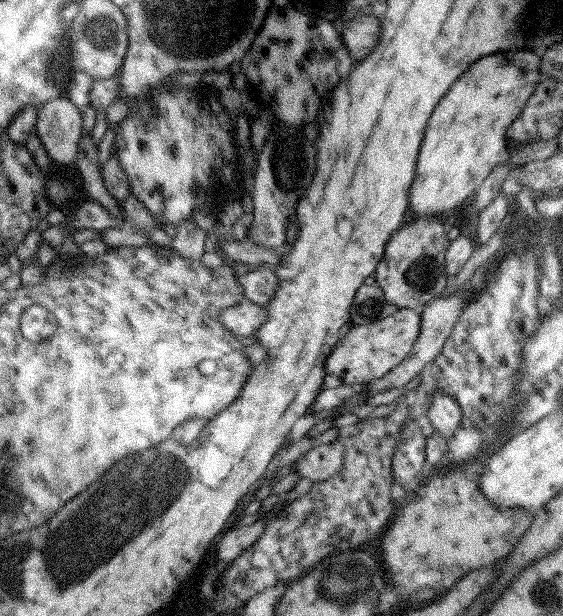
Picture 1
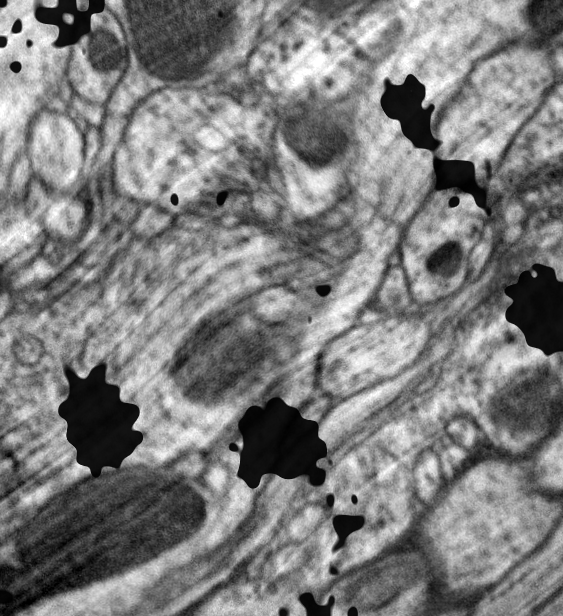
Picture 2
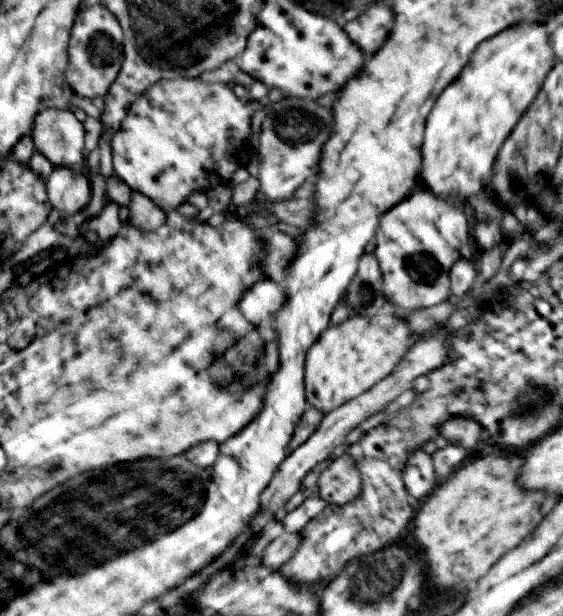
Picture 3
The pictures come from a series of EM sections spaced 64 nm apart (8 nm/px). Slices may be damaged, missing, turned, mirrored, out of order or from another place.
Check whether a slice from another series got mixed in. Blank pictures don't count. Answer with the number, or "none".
none

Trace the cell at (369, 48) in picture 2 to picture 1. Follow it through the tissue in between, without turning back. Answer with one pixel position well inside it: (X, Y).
(360, 32)

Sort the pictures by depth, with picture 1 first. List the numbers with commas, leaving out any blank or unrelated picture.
1, 3, 2

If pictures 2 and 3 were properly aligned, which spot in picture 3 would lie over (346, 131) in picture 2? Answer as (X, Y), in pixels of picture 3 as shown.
(337, 117)

